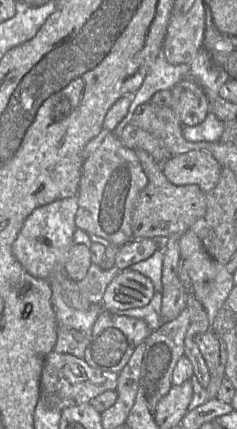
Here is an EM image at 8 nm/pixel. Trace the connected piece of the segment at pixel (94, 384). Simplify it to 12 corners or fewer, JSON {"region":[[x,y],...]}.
{"region":[[51,351],[40,399],[62,411],[116,390],[118,373]]}

